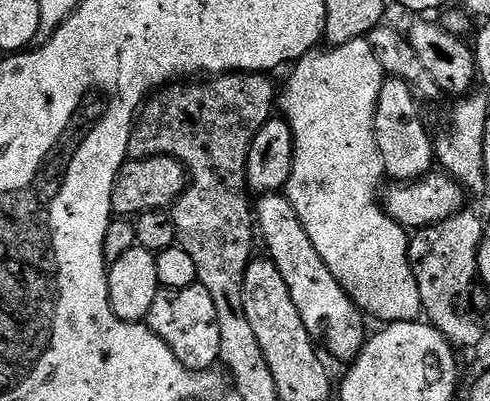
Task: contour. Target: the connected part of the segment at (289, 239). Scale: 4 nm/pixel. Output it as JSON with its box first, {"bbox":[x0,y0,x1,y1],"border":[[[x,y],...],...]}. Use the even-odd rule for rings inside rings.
{"bbox":[253,194,364,361],"border":[[[263,194],[258,197],[253,208],[257,217],[257,228],[261,240],[267,243],[269,259],[281,270],[281,278],[285,278],[285,286],[289,286],[289,294],[293,298],[293,306],[297,306],[297,314],[301,314],[301,322],[305,322],[305,330],[313,338],[323,339],[322,347],[332,352],[339,360],[354,361],[363,349],[364,313],[354,304],[346,290],[339,285],[337,278],[325,266],[321,254],[309,242],[309,234],[305,234],[305,226],[297,218],[297,210],[288,202],[283,194]]]}

